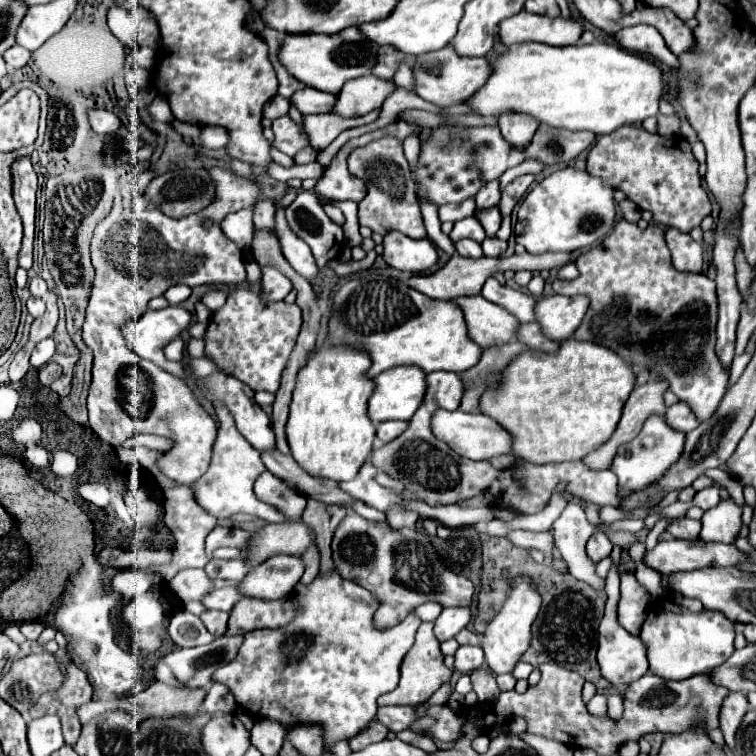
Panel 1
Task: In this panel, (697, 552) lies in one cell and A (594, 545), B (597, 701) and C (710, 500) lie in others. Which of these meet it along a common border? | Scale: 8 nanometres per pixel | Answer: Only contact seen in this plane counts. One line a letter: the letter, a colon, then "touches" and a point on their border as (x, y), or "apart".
A: apart
B: apart
C: apart

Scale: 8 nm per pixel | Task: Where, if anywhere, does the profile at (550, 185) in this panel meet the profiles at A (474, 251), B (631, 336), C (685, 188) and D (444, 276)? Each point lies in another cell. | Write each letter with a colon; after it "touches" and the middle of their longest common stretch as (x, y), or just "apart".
A: apart
B: touches (598, 242)
C: touches (600, 179)
D: touches (549, 251)

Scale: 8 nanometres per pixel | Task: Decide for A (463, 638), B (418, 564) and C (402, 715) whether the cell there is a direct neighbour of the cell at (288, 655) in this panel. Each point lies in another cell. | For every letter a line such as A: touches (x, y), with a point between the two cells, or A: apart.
A: apart
B: touches (376, 597)
C: touches (375, 713)

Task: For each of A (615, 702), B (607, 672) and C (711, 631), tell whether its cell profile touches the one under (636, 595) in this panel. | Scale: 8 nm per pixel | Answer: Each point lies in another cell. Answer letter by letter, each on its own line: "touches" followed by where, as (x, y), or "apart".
A: apart
B: touches (617, 605)
C: touches (645, 616)

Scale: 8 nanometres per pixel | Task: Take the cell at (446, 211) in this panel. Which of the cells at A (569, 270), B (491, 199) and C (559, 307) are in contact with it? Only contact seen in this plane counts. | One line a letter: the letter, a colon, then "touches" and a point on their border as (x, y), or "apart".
A: apart
B: touches (475, 203)
C: apart

